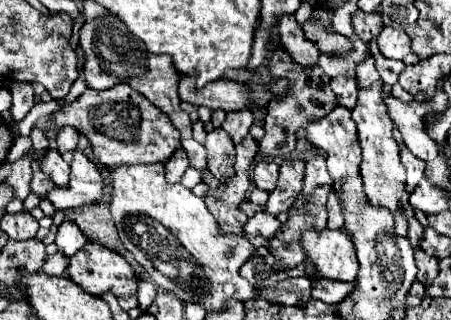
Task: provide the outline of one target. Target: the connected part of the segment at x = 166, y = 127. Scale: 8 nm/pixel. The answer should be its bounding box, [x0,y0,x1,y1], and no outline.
[51,84,179,166]

